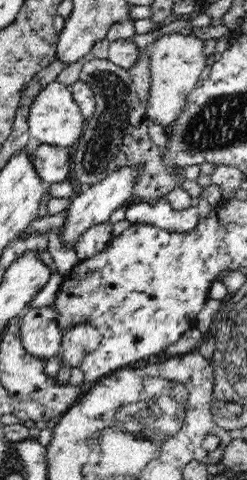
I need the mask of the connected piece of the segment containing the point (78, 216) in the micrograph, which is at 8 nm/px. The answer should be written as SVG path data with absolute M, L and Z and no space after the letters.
M126 166L113 171L98 183L84 188L83 191L70 202L68 209L66 209L64 225L62 225L62 229L58 231L58 236L64 245L74 250L76 243L87 229L90 229L93 225L100 225L100 223L109 221L110 215L112 215L116 209L130 201L134 179L136 179L136 168Z

